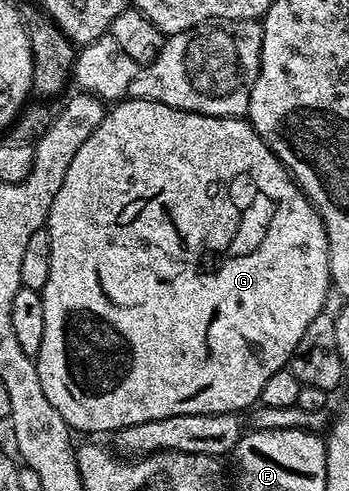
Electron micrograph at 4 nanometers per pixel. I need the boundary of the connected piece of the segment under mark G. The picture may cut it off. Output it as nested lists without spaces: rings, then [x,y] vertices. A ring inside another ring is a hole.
[[[150,99],[120,100],[116,105],[110,106],[105,112],[105,120],[95,128],[91,137],[83,141],[79,153],[71,160],[71,166],[67,168],[67,177],[63,177],[63,185],[59,185],[59,193],[55,193],[55,201],[49,210],[47,230],[51,237],[51,277],[47,277],[47,285],[41,290],[43,301],[43,345],[35,356],[37,372],[39,373],[39,385],[43,385],[43,393],[47,393],[47,401],[59,409],[59,417],[74,432],[77,431],[110,431],[116,433],[131,425],[143,425],[147,421],[155,421],[163,417],[175,417],[179,413],[234,413],[244,412],[252,408],[258,402],[263,393],[263,385],[267,385],[267,377],[271,373],[282,370],[288,364],[291,353],[295,353],[295,345],[299,345],[307,325],[315,321],[324,309],[323,301],[327,289],[331,284],[329,278],[329,242],[323,221],[317,210],[313,208],[313,202],[293,182],[289,170],[271,153],[269,146],[259,137],[259,133],[241,117],[222,117],[220,115],[200,115],[194,111],[175,109],[171,105],[163,105],[159,101]]]

